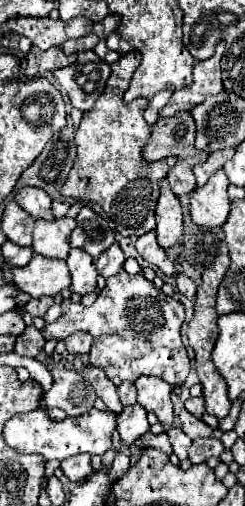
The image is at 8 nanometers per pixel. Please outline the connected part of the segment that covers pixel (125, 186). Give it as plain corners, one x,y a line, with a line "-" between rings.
131,51
111,65
113,71
103,95
99,95
91,111
83,113
83,121
77,127
75,135
77,159
61,189
65,197
75,197
101,205
103,211
115,221
117,231
127,237
129,235
139,237
155,229
155,205
159,197
159,181
177,161
167,157
161,161
147,163
141,157
141,145
149,137
149,125
143,119
143,111
149,101
147,99
135,99
131,103
123,101
123,93
127,91
131,75
139,67
139,63
141,63
139,51

